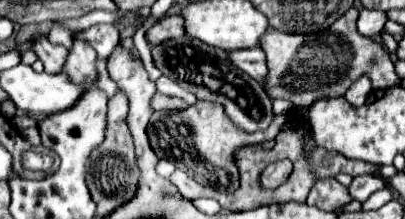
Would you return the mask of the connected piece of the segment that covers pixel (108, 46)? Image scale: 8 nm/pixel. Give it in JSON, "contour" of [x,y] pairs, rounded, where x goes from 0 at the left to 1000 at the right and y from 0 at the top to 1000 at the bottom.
{"contour":[[[237,110],[202,146],[202,164],[232,210],[247,265],[267,265],[272,237],[296,201],[296,137],[286,110]]]}

